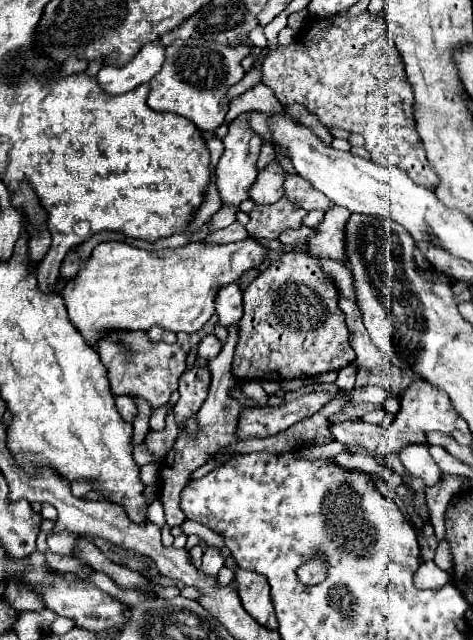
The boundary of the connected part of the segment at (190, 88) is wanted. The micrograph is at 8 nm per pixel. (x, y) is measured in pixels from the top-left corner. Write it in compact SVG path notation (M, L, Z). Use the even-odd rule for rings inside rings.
M175 39L165 49L165 63L161 71L149 81L151 91L147 97L147 105L153 111L177 113L191 123L195 123L201 131L215 131L225 123L225 115L229 111L227 91L239 83L245 75L241 61L251 53L249 45L227 47L215 41L199 41L199 39Z

